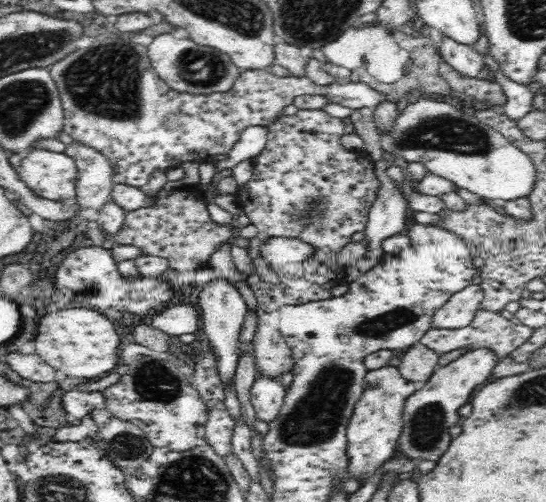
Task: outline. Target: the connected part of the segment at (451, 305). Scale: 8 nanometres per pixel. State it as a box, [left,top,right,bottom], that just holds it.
[430,285,483,330]

